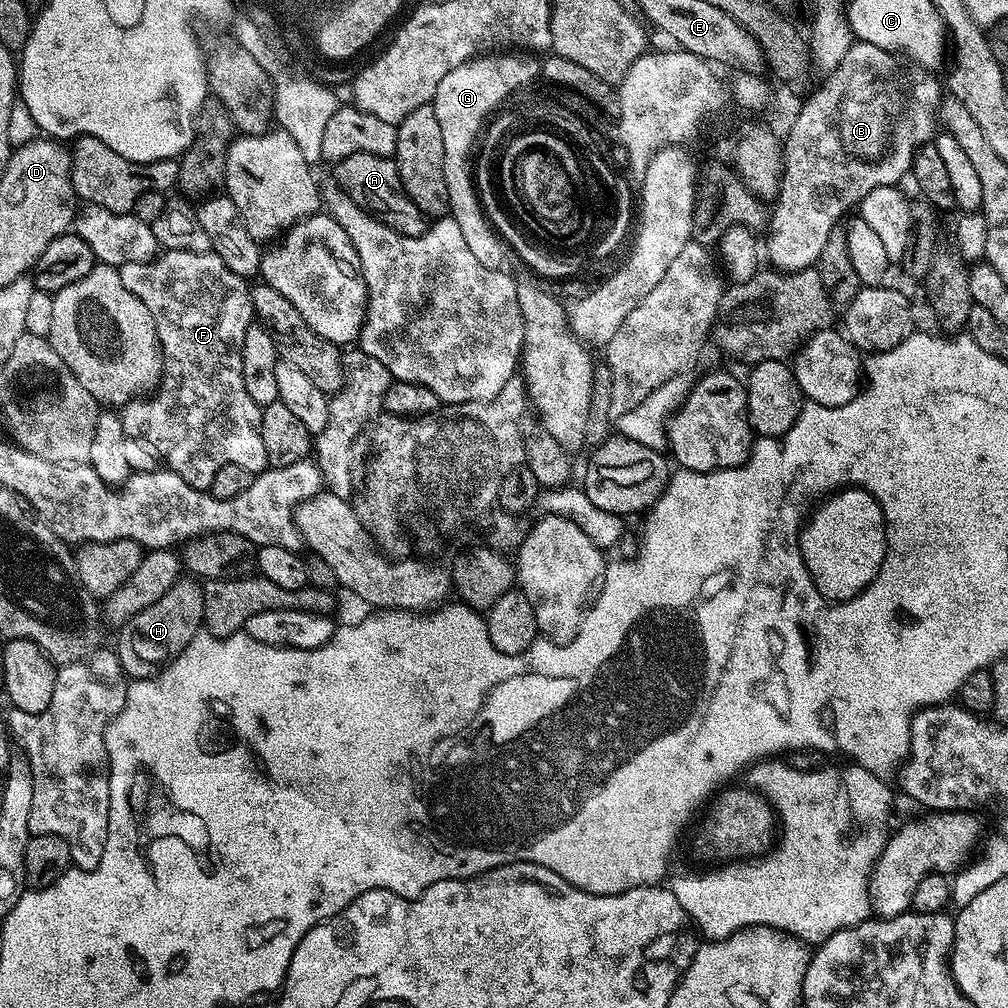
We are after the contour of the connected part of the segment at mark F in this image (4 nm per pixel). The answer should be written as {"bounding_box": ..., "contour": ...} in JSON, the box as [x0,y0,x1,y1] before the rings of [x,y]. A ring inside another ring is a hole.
{"bounding_box":[119,251,268,489],"contour":[[[161,251],[146,262],[119,265],[122,286],[142,302],[156,323],[162,357],[162,375],[156,393],[140,394],[123,405],[119,413],[124,434],[133,445],[157,456],[169,472],[177,472],[190,486],[211,489],[215,475],[224,466],[259,474],[265,471],[268,459],[260,433],[261,405],[250,398],[242,379],[242,342],[246,330],[254,323],[252,289],[243,276],[234,274],[215,252]]]}

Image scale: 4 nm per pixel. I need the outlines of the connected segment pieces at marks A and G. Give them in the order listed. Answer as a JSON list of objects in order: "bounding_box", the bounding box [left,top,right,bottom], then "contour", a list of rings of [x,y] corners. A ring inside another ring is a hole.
[{"bounding_box":[335,152,429,236],"contour":[[[372,152],[351,154],[350,157],[339,161],[335,168],[335,177],[340,181],[344,191],[358,206],[372,213],[377,220],[388,224],[403,236],[420,236],[428,231],[429,221],[404,189],[400,167],[396,165],[392,156],[379,156]]]},{"bounding_box":[431,50,542,269],"contour":[[[504,50],[499,54],[481,54],[466,61],[462,66],[454,66],[454,70],[450,70],[450,74],[446,74],[446,78],[442,78],[442,82],[438,82],[438,90],[436,96],[431,102],[434,114],[438,114],[438,127],[442,129],[442,175],[446,178],[446,194],[448,195],[448,210],[450,218],[454,222],[458,222],[458,230],[462,230],[462,239],[466,241],[466,247],[473,252],[474,258],[478,258],[478,262],[482,262],[482,266],[503,269],[504,250],[506,252],[506,244],[489,223],[485,215],[484,208],[481,204],[480,193],[473,187],[473,181],[469,179],[468,157],[470,157],[470,143],[472,137],[476,136],[478,125],[481,119],[495,104],[501,99],[510,88],[521,86],[527,89],[529,83],[535,76],[539,77],[542,72],[542,64],[539,59],[535,60],[535,55],[525,54],[520,50]]]}]

